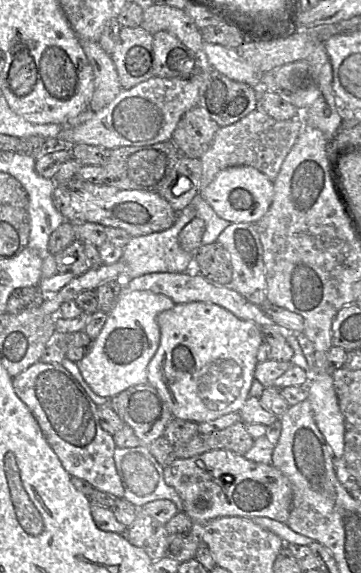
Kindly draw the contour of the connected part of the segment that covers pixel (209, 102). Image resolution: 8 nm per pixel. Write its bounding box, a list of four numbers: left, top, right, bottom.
[197,69,258,127]

